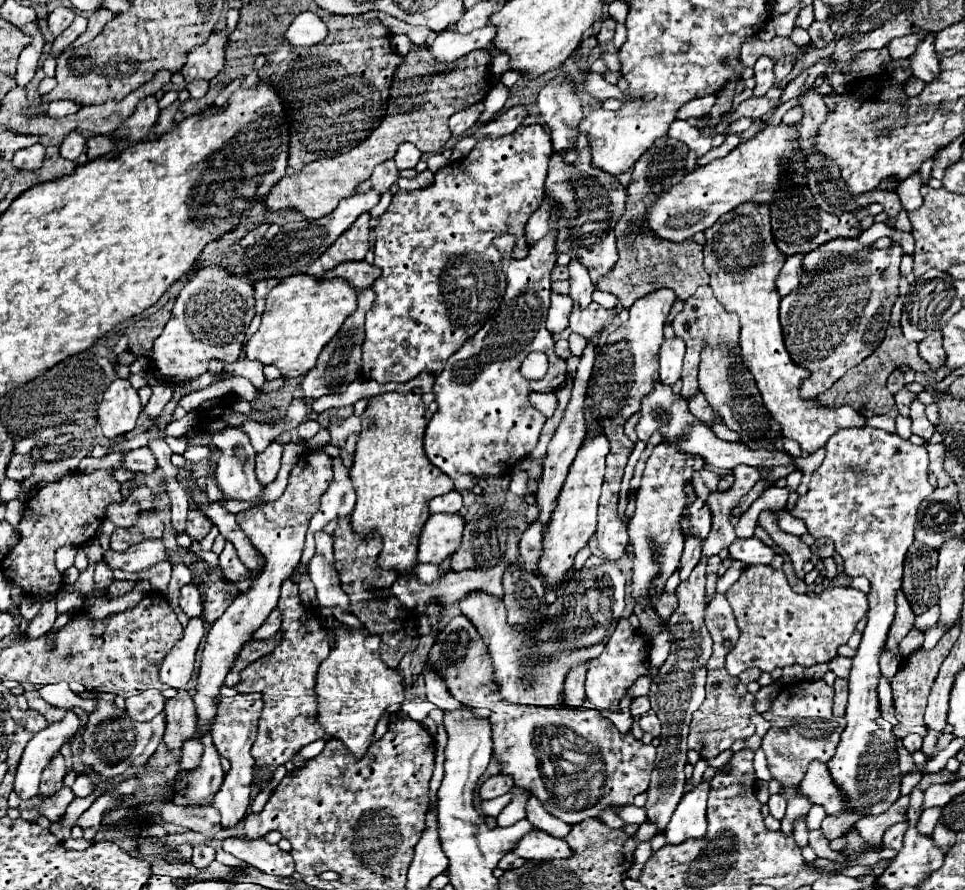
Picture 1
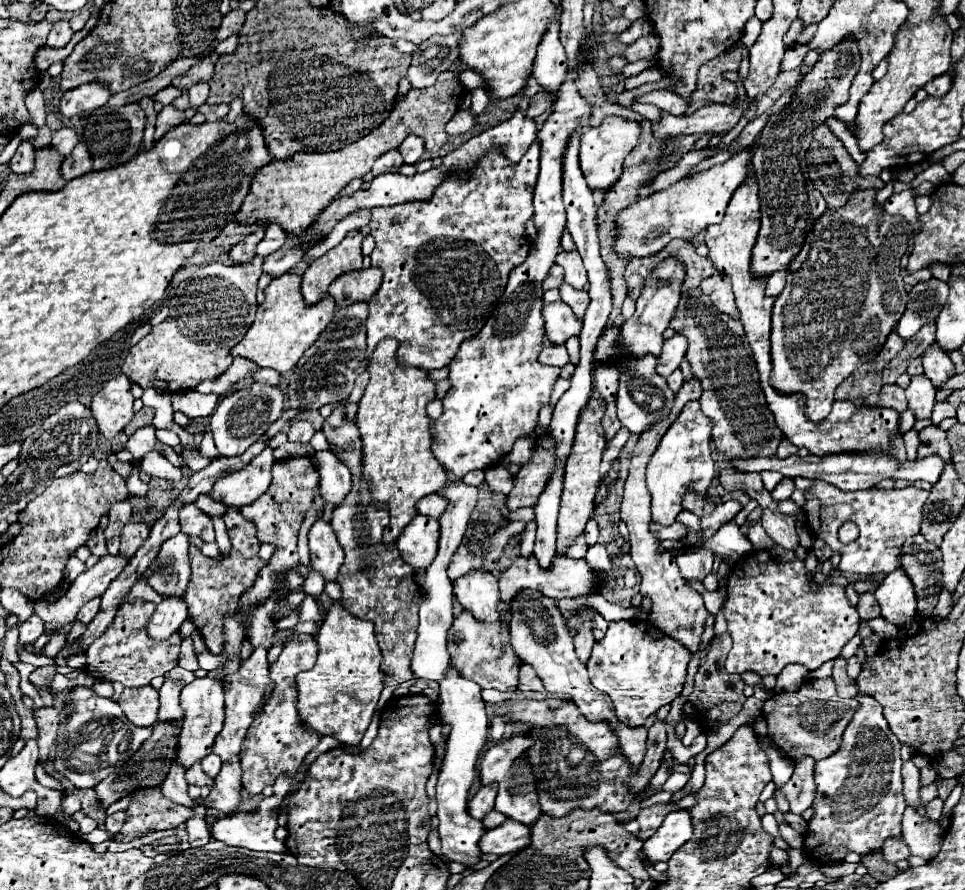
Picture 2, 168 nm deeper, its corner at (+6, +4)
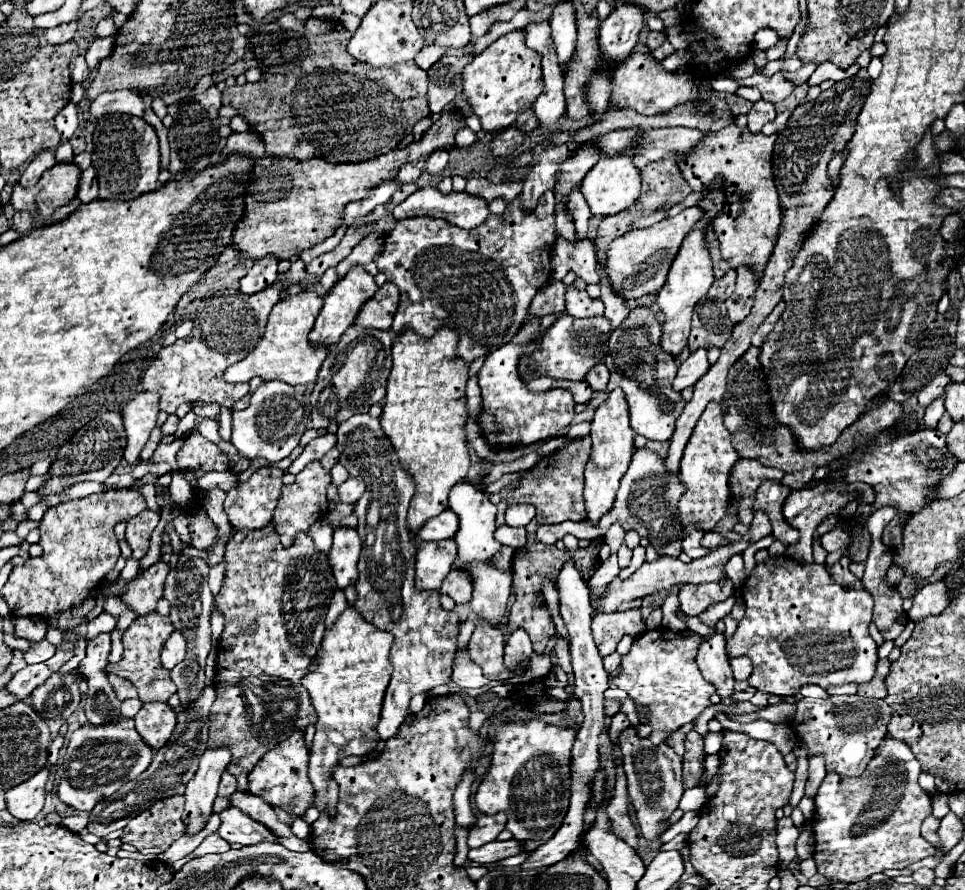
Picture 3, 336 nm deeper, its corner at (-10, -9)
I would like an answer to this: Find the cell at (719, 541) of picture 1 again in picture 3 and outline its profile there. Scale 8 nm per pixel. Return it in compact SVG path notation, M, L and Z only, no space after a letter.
M724 578L724 586L720 586L720 582L698 584L698 586L689 584L686 586L694 590L693 592L682 592L682 590L684 590L683 586L678 592L680 610L682 610L686 616L698 616L698 614L704 612L708 606L726 600L728 594L732 592L732 582L730 582L728 578Z

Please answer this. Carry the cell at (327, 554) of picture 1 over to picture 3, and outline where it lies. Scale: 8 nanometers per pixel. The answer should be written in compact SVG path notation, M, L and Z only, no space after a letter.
M340 526L334 530L334 544L328 558L332 562L338 588L356 584L356 562L358 562L360 550L362 550L362 542L354 528Z

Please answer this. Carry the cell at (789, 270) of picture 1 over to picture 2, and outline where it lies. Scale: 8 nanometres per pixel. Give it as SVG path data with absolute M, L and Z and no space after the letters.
M776 271L776 273L772 273L772 275L768 277L766 293L768 293L768 295L774 295L774 297L778 297L778 293L784 289L786 277L788 277L788 271Z

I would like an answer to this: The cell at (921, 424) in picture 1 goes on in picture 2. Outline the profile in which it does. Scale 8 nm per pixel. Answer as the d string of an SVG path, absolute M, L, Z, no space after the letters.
M918 375L912 377L908 389L906 389L906 399L908 399L908 409L914 413L916 419L928 419L932 413L936 389L928 377Z

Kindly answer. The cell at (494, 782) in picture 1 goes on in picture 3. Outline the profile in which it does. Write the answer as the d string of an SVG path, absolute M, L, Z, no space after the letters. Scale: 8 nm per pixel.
M494 814L494 816L480 816L476 820L474 830L468 834L467 845L469 849L480 848L492 840L506 828L506 814Z

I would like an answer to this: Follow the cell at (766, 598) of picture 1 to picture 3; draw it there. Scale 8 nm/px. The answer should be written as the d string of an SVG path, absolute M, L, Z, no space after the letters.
M770 556L764 564L754 566L744 584L742 598L746 612L738 622L734 636L726 640L726 654L728 658L748 656L752 660L754 672L748 678L748 684L756 690L776 696L794 696L804 684L832 688L872 680L878 662L878 646L868 632L874 608L874 600L868 590L852 590L836 584L822 564L802 564L786 556Z

